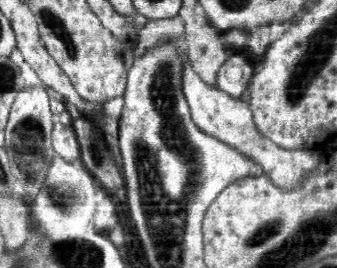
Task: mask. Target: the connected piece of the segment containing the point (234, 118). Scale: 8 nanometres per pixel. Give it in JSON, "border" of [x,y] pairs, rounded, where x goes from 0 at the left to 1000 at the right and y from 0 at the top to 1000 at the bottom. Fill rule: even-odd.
{"border":[[[558,209],[549,231],[549,265],[540,269],[540,340],[564,392],[567,440],[591,478],[700,552],[709,567],[751,586],[777,616],[780,649],[798,657],[816,687],[834,690],[834,698],[866,698],[944,608],[953,552],[858,560],[834,552],[798,522],[760,474],[742,388],[709,366],[691,366],[682,351],[665,347],[641,325],[608,313],[585,269],[573,261]]]}

